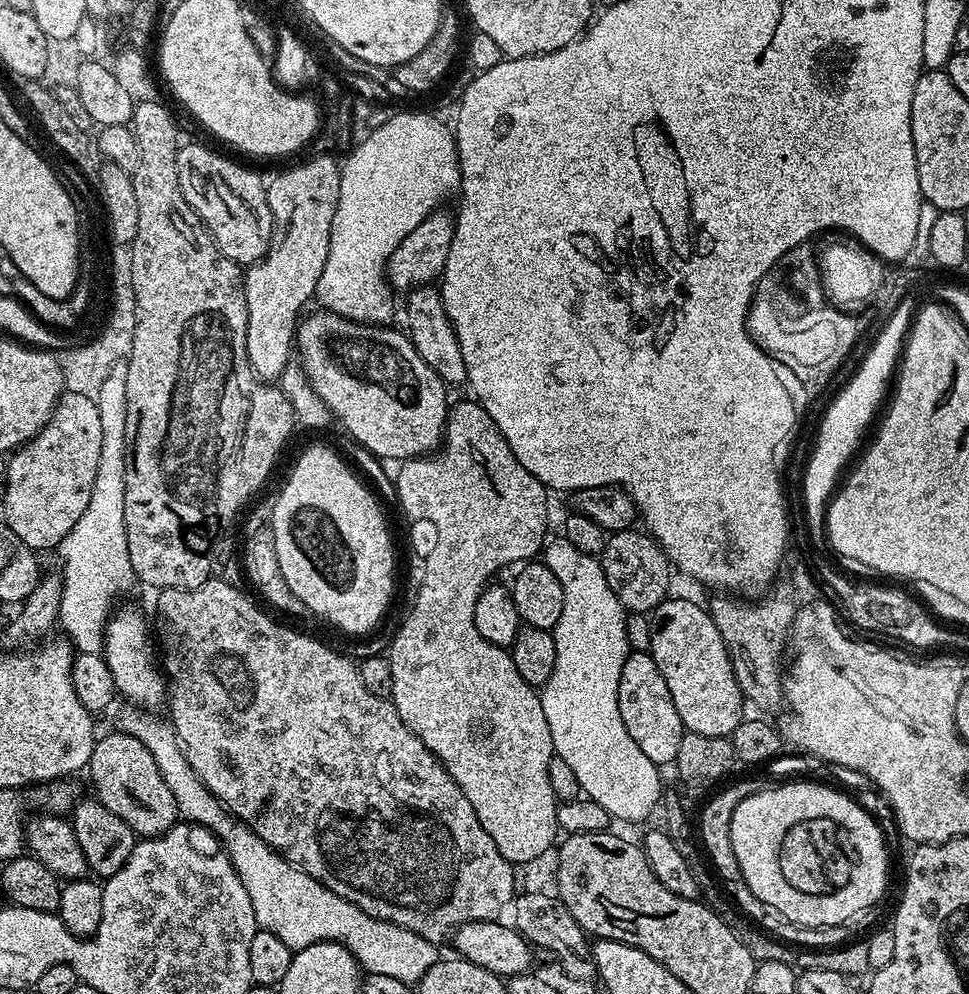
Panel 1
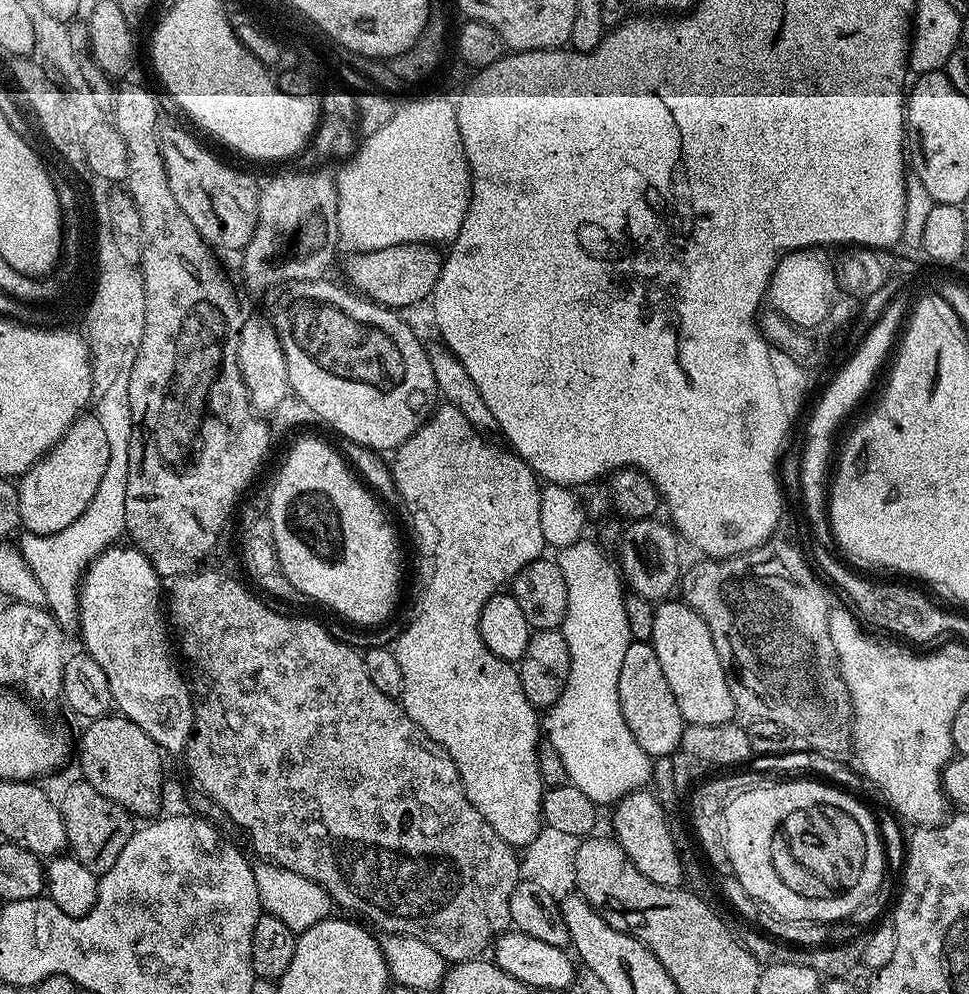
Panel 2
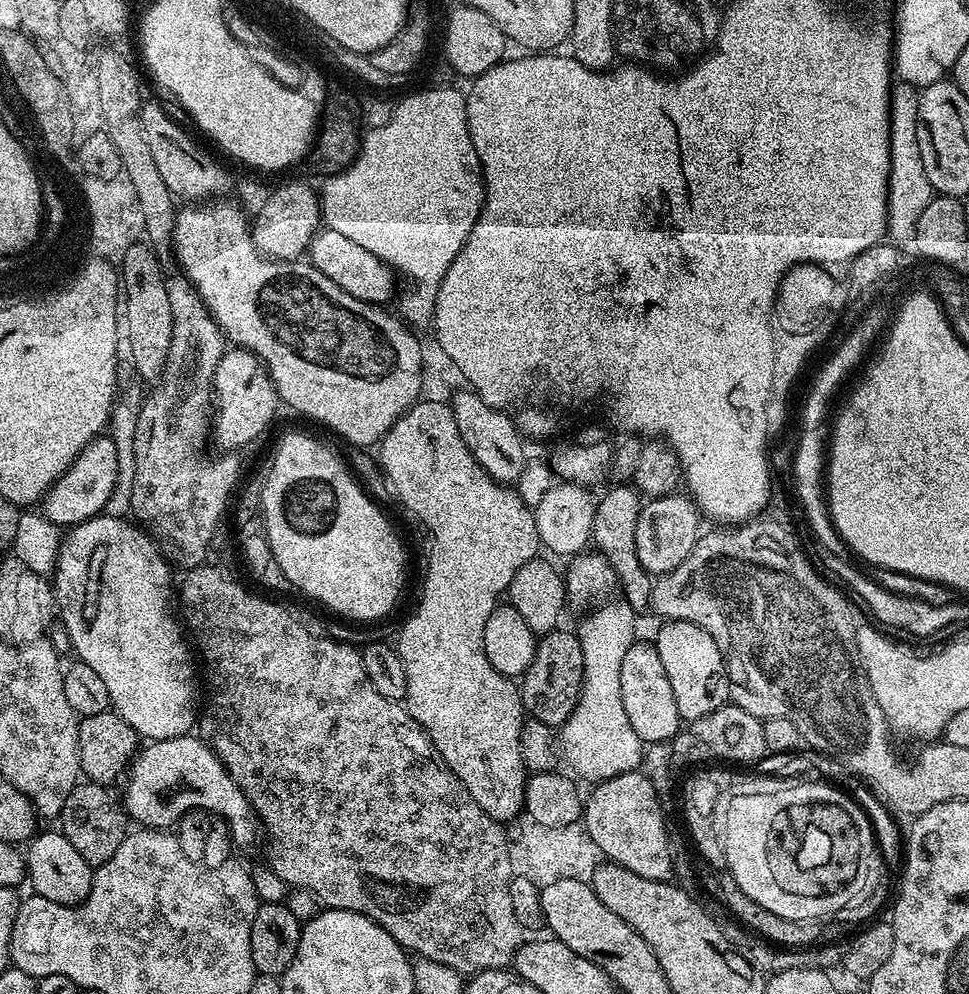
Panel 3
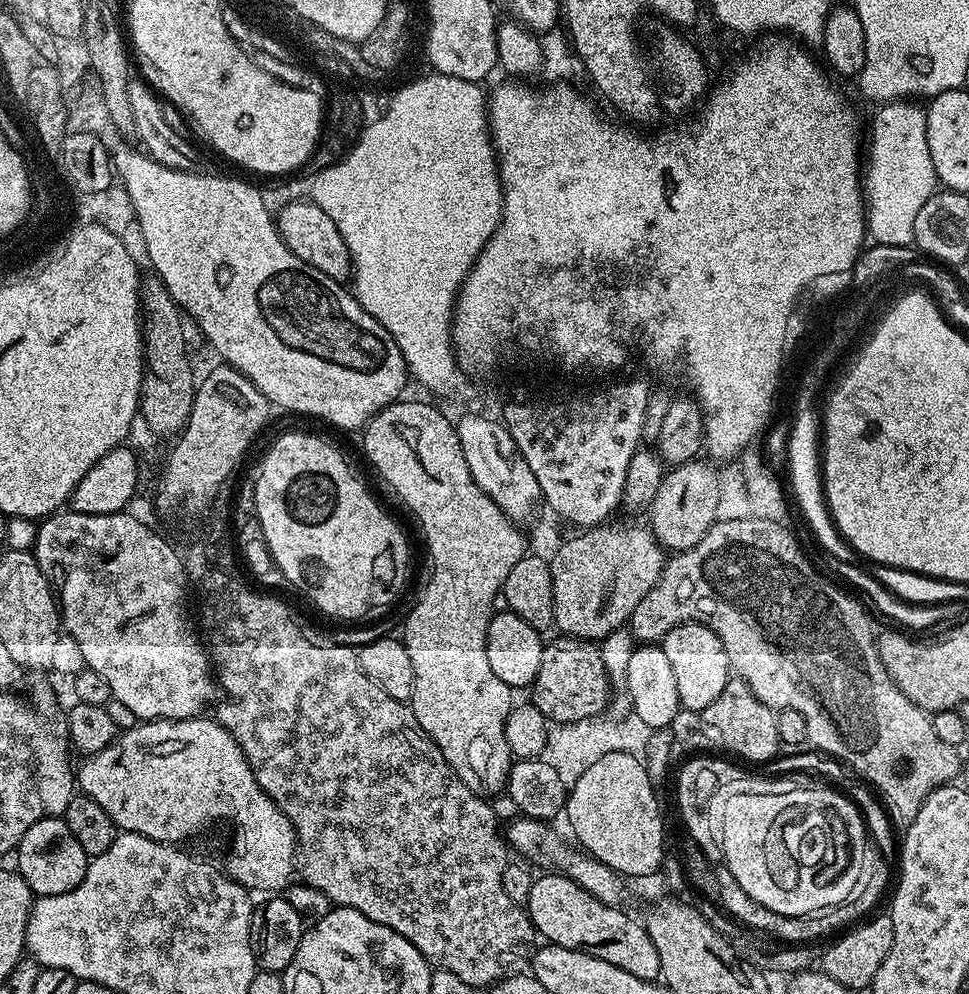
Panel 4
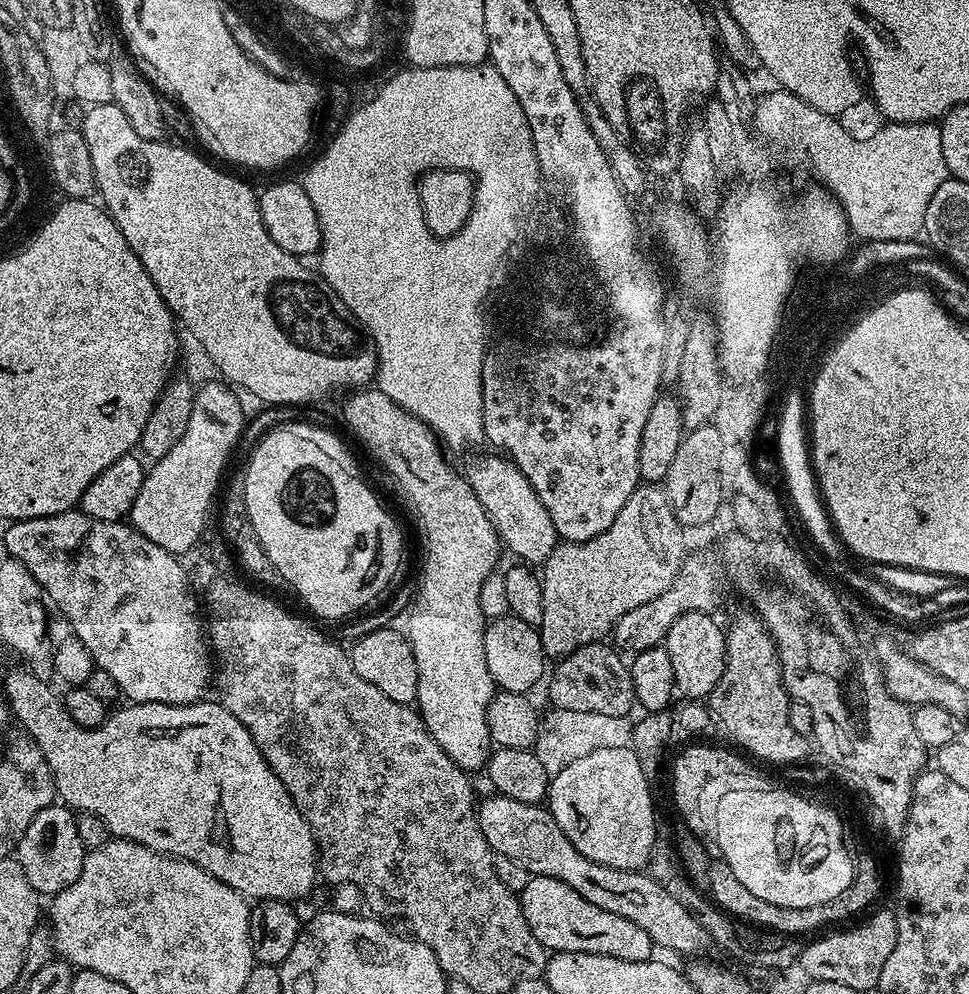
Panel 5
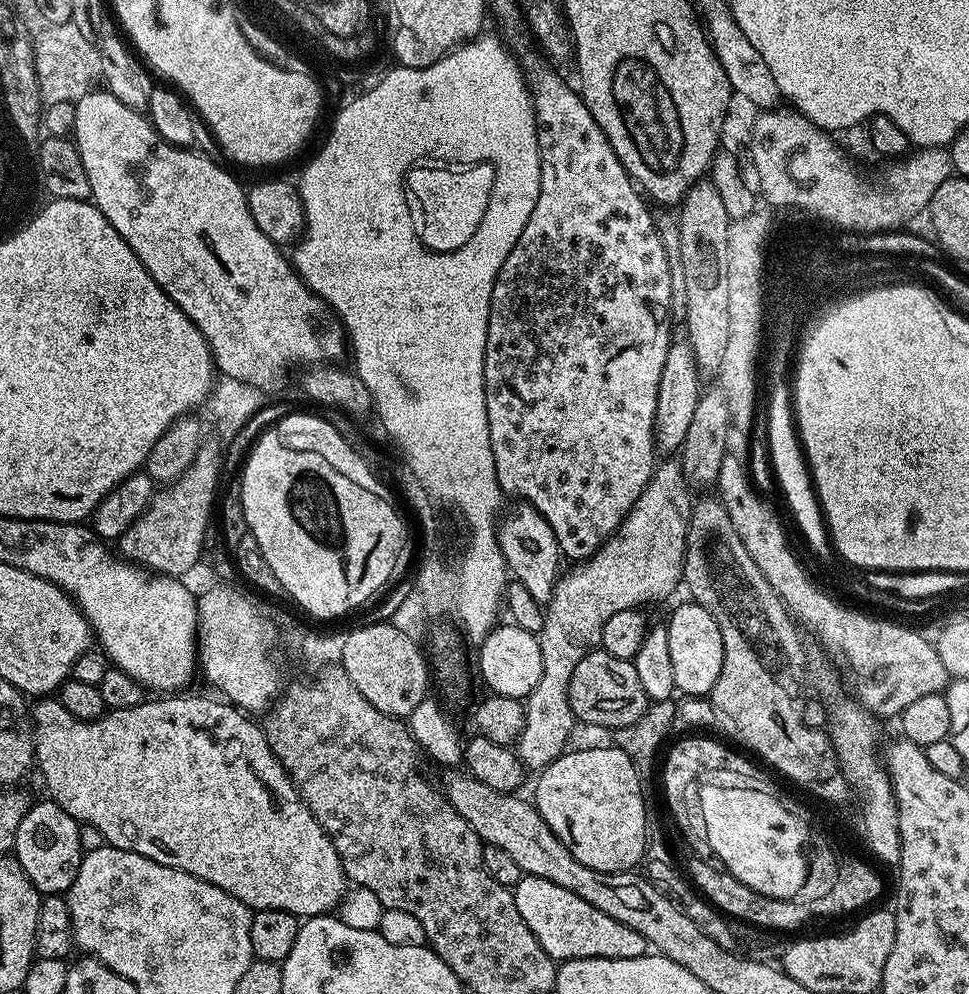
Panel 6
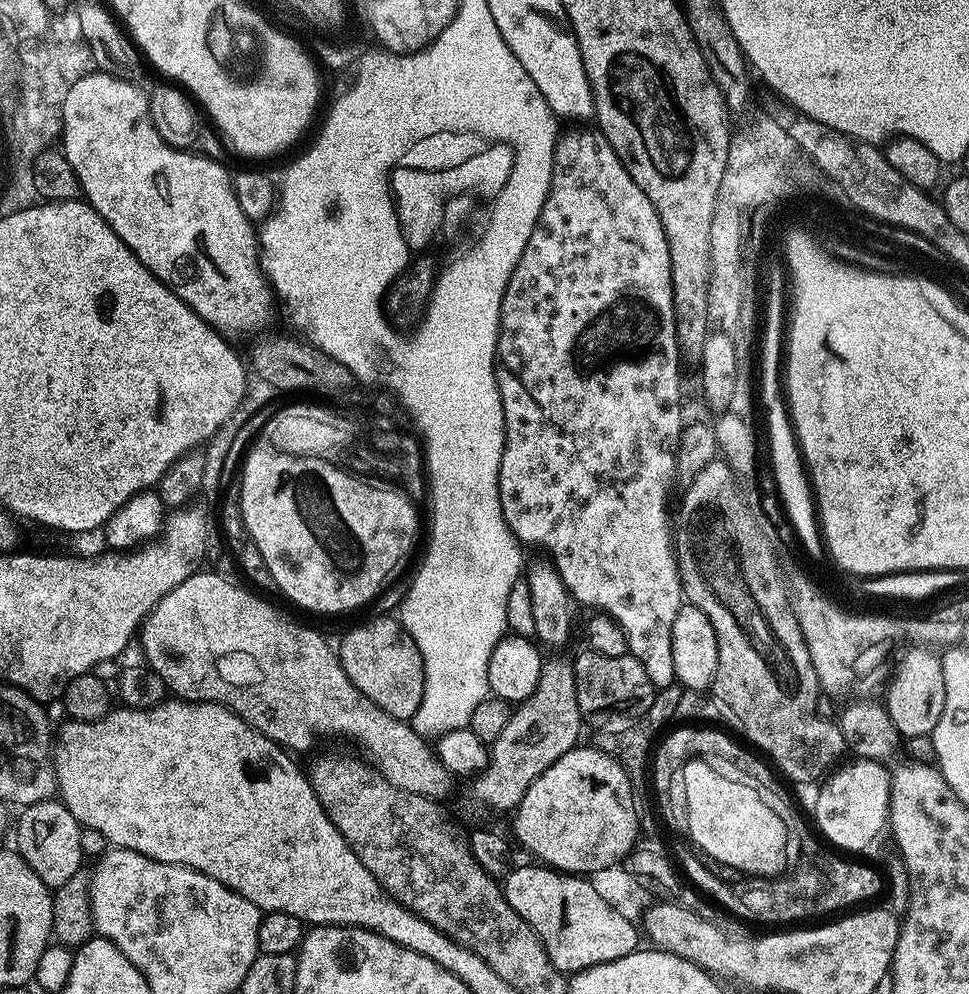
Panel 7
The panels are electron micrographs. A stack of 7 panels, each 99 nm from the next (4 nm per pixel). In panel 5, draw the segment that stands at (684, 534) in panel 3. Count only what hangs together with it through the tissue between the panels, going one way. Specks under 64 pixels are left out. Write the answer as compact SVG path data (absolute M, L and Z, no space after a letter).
M709 423L693 428L678 446L674 462L670 462L668 476L662 482L669 504L682 525L702 526L710 519L717 508L723 491L717 483L717 468L720 464L720 440L716 432L709 431Z

